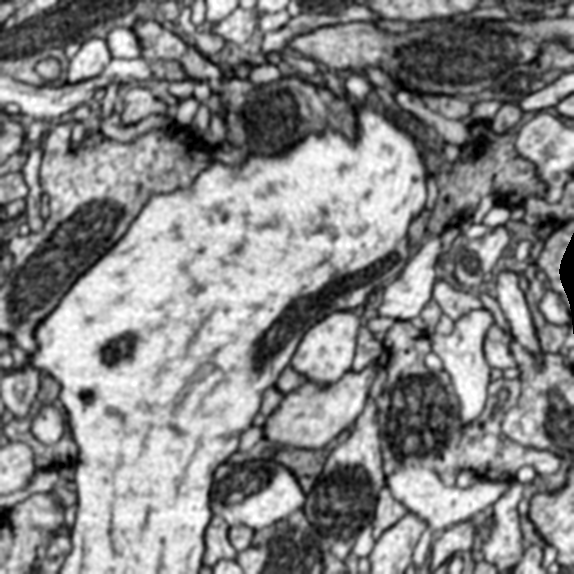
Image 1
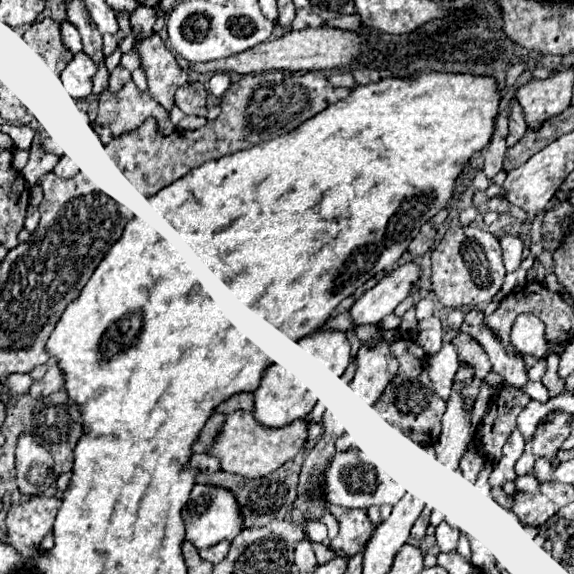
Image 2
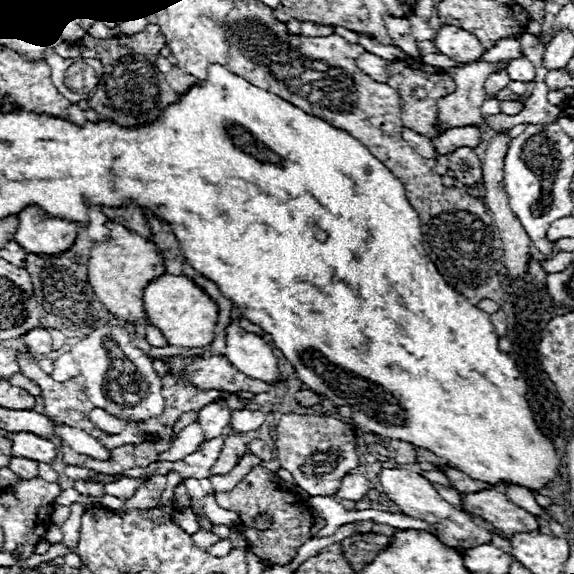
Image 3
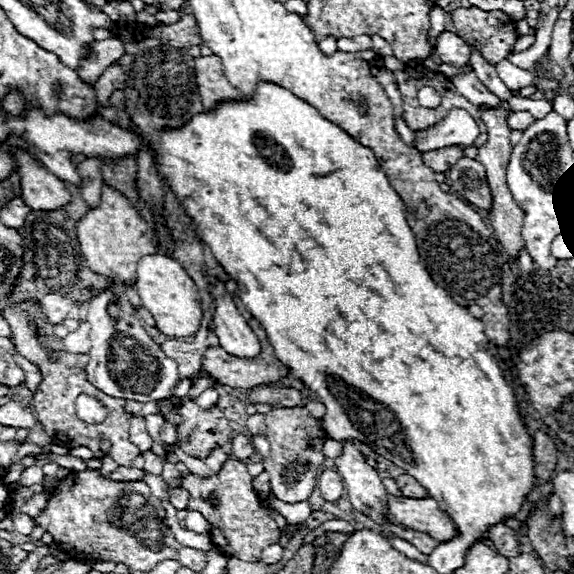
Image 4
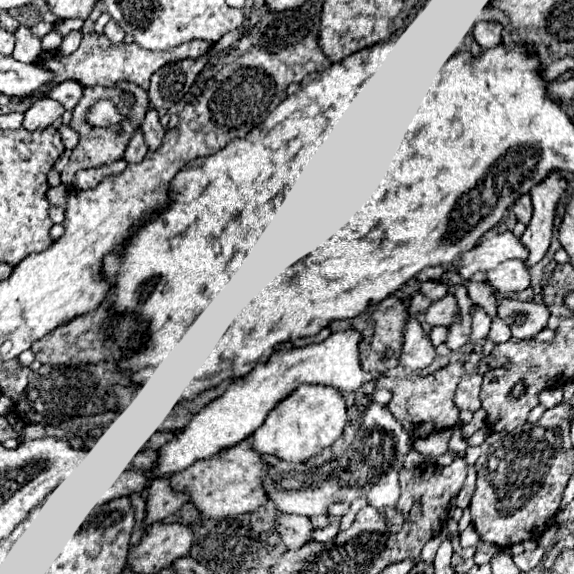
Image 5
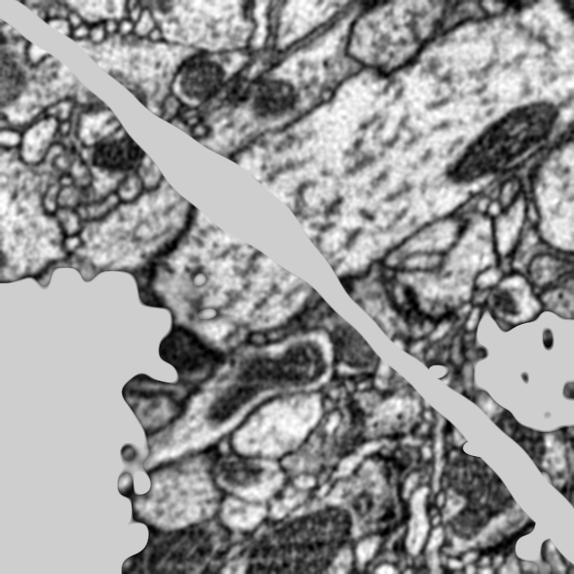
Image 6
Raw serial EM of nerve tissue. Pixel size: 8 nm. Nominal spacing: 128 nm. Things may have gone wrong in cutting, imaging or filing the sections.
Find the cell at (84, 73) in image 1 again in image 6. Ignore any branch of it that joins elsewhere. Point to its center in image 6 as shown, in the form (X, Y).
(35, 142)

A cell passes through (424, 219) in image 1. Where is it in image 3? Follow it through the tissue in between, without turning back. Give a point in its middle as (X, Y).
(304, 398)

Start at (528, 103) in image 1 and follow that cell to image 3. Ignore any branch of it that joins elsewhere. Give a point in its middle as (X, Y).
(492, 506)

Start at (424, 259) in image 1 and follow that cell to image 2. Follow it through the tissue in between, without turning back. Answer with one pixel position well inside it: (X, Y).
(372, 306)

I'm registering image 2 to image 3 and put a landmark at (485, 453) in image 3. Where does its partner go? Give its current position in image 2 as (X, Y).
(484, 118)

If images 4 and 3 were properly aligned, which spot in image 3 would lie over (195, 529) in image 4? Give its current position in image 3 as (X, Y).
(218, 534)

